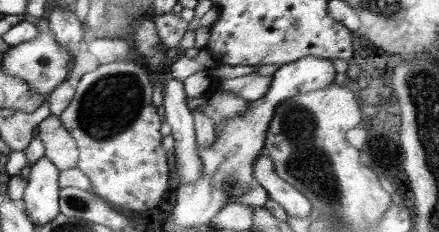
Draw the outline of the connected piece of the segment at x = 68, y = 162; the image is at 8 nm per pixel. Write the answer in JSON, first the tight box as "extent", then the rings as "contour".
{"extent":[37,116,79,171],"contour":[[[50,116],[37,126],[37,136],[44,143],[45,155],[59,171],[76,168],[79,150],[72,135],[64,128],[59,116]]]}

